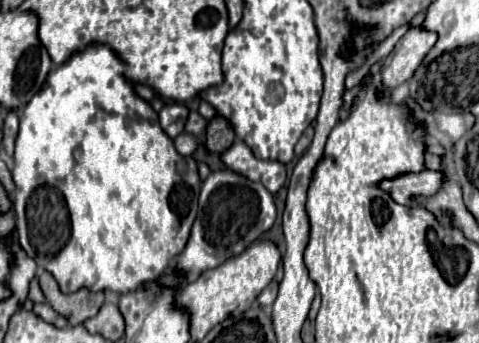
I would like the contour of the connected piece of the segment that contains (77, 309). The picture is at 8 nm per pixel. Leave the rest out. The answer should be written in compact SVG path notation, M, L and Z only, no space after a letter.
M48 271L40 275L40 287L46 293L44 297L52 305L52 309L62 317L66 317L70 325L80 325L86 319L94 317L104 303L104 293L92 293L88 289L80 289L76 293L64 295L58 289L56 279Z

